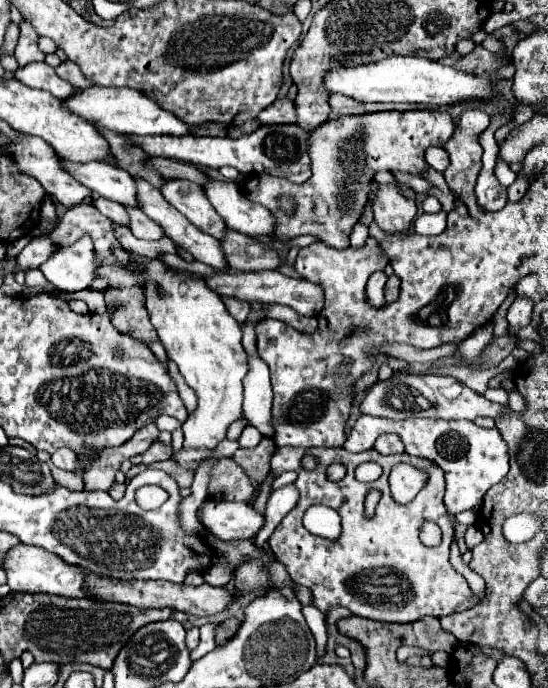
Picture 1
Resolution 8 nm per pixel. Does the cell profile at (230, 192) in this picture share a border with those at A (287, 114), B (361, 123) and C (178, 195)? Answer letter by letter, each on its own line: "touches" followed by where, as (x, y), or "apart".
A: apart
B: touches (261, 205)
C: touches (213, 207)

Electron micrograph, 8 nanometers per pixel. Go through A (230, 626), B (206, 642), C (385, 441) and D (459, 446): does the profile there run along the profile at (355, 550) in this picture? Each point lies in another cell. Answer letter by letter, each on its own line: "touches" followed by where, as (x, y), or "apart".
A: apart
B: apart
C: touches (387, 454)
D: touches (444, 485)

